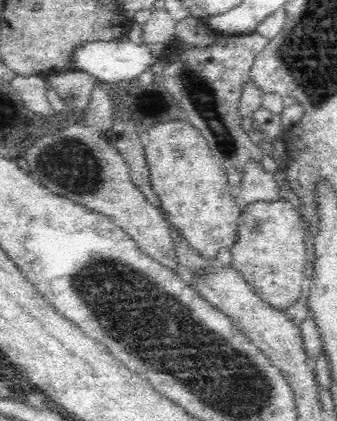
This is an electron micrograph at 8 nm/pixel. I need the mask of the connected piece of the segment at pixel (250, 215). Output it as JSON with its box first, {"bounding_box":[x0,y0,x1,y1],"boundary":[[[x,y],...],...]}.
{"bounding_box":[229,199,306,310],"boundary":[[[287,199],[253,203],[239,217],[239,237],[229,249],[230,268],[268,307],[286,310],[301,296],[306,260],[304,237],[300,218]]]}

